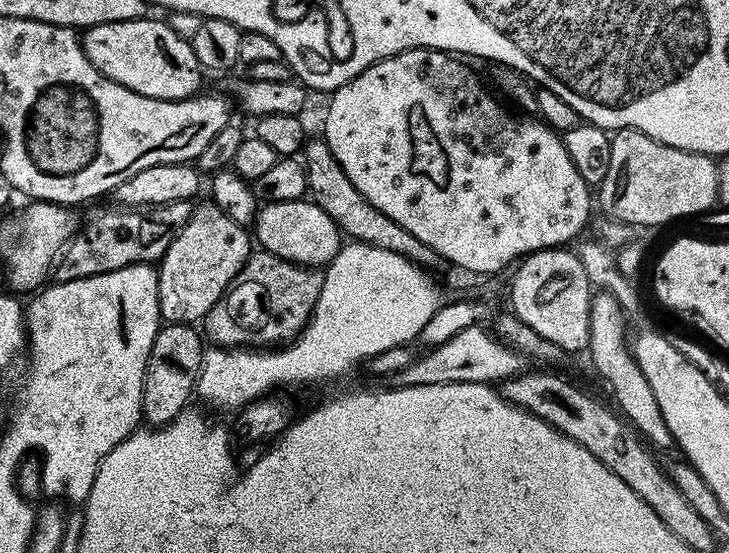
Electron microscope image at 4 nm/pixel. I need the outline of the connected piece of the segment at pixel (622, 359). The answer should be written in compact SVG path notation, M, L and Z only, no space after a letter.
M609 294L593 295L590 310L590 342L587 351L592 352L593 366L600 371L601 378L608 383L620 415L653 449L668 447L671 449L674 441L670 434L670 426L666 426L666 418L662 418L658 398L654 398L654 390L650 390L650 382L646 382L646 374L642 374L636 357L630 351L630 336L624 333L624 320L626 320L626 313L620 308L615 297Z

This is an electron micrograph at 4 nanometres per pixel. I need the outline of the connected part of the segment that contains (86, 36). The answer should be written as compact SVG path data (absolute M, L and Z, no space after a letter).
M150 17L99 23L85 29L81 35L84 53L94 70L146 98L188 100L201 91L200 83L206 79L191 41L175 34L167 21Z

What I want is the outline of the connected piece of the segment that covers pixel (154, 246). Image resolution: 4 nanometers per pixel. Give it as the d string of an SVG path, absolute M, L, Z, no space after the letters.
M189 201L170 202L147 210L125 210L112 206L109 212L100 212L93 220L83 221L76 235L68 241L67 248L54 268L57 281L90 278L114 270L122 270L131 264L155 265L170 250L170 242L178 238L182 226L192 216Z

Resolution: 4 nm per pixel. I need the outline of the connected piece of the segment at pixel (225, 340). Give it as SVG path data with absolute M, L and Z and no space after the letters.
M256 250L249 255L242 270L232 281L232 287L225 292L202 321L202 332L217 348L251 348L268 350L273 346L284 346L296 339L308 325L312 311L316 308L318 298L322 294L324 272L316 266L295 264L286 258L276 256L272 252Z

